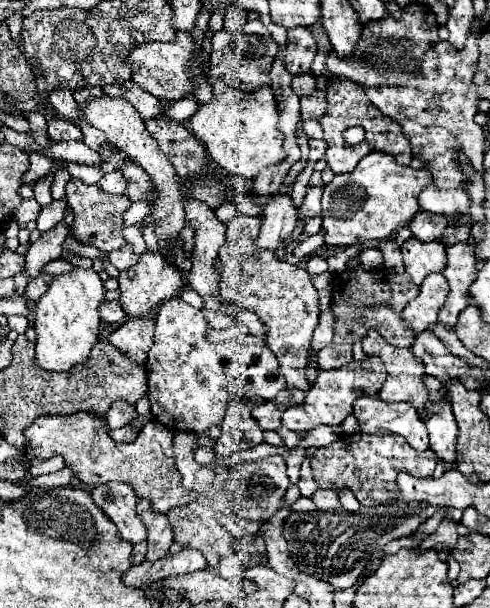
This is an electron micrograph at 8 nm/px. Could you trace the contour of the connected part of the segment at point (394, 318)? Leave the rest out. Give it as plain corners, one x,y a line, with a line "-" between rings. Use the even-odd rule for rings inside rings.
388,268
382,270
344,270
338,274
336,290
332,290
332,314
334,314
334,340
324,348
318,350
318,364
320,368
340,368
342,364
352,360
352,342
358,338
364,338
368,330
378,330
386,342
392,342
392,346
412,346
414,336
412,332
402,324
400,312
404,306
418,296
420,286
412,282
412,278
406,272
394,272

